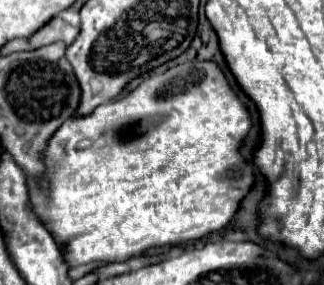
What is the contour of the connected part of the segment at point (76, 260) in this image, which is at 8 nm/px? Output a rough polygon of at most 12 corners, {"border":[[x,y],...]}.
{"border":[[214,61],[46,147],[30,201],[70,267],[226,227],[250,111]]}

